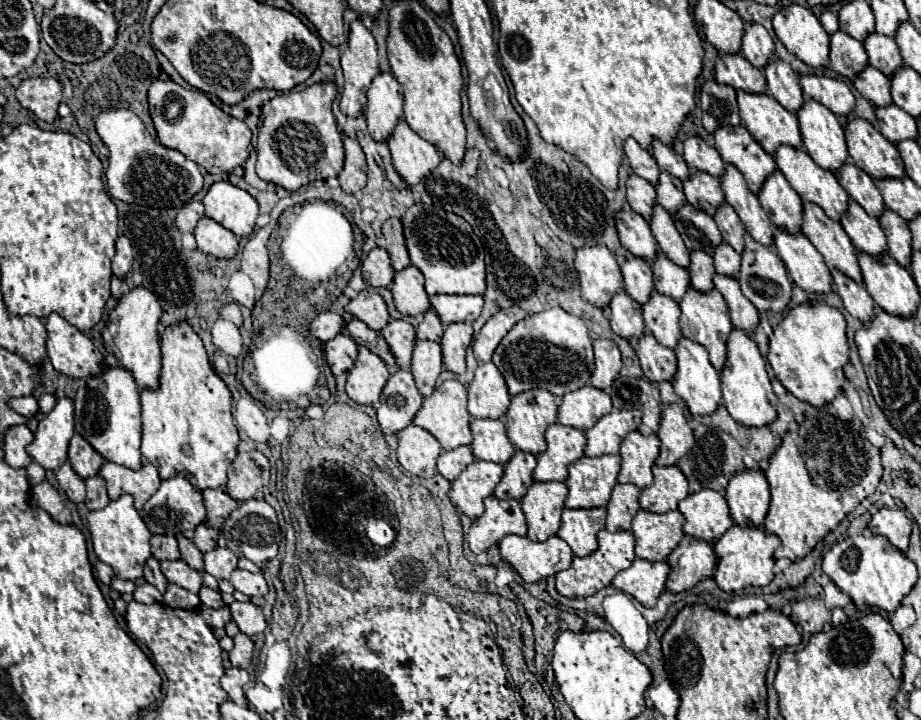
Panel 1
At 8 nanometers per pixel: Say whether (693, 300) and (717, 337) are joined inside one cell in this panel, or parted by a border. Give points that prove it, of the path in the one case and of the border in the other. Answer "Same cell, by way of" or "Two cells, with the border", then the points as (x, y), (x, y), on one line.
Same cell, by way of (710, 329)

